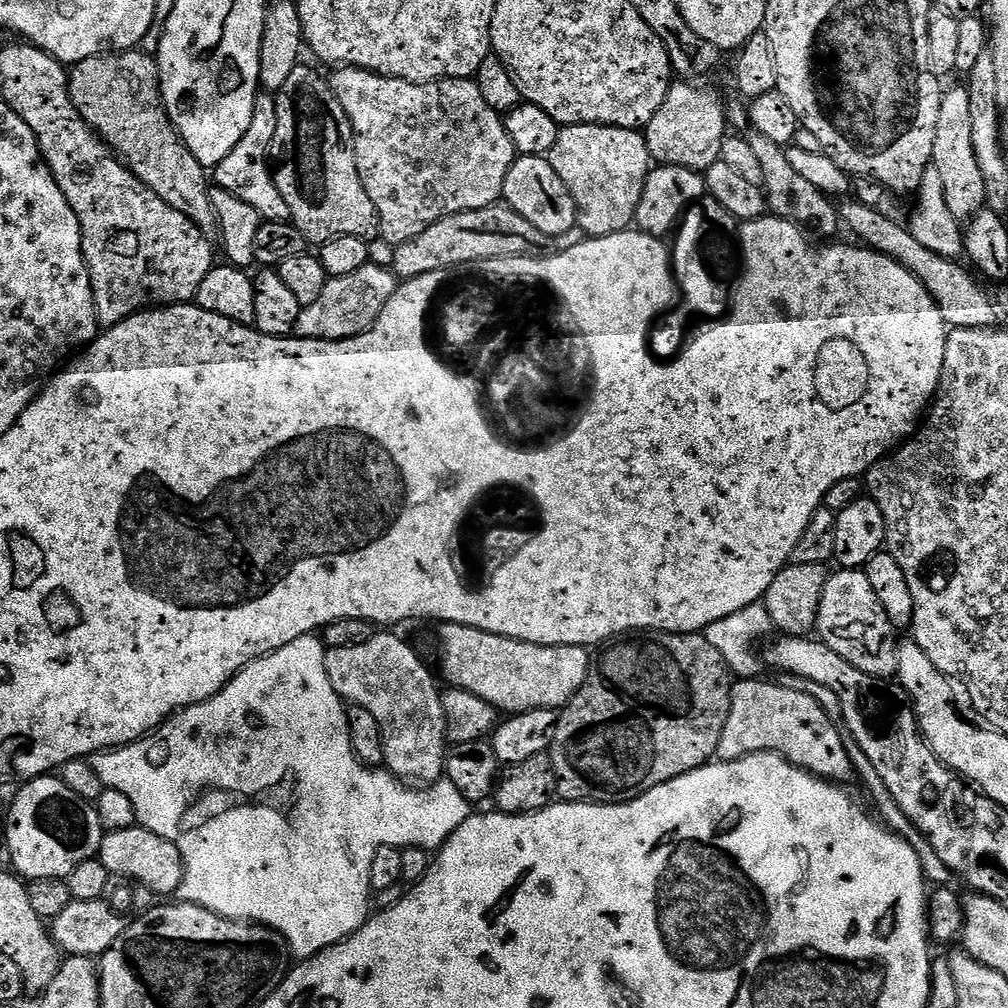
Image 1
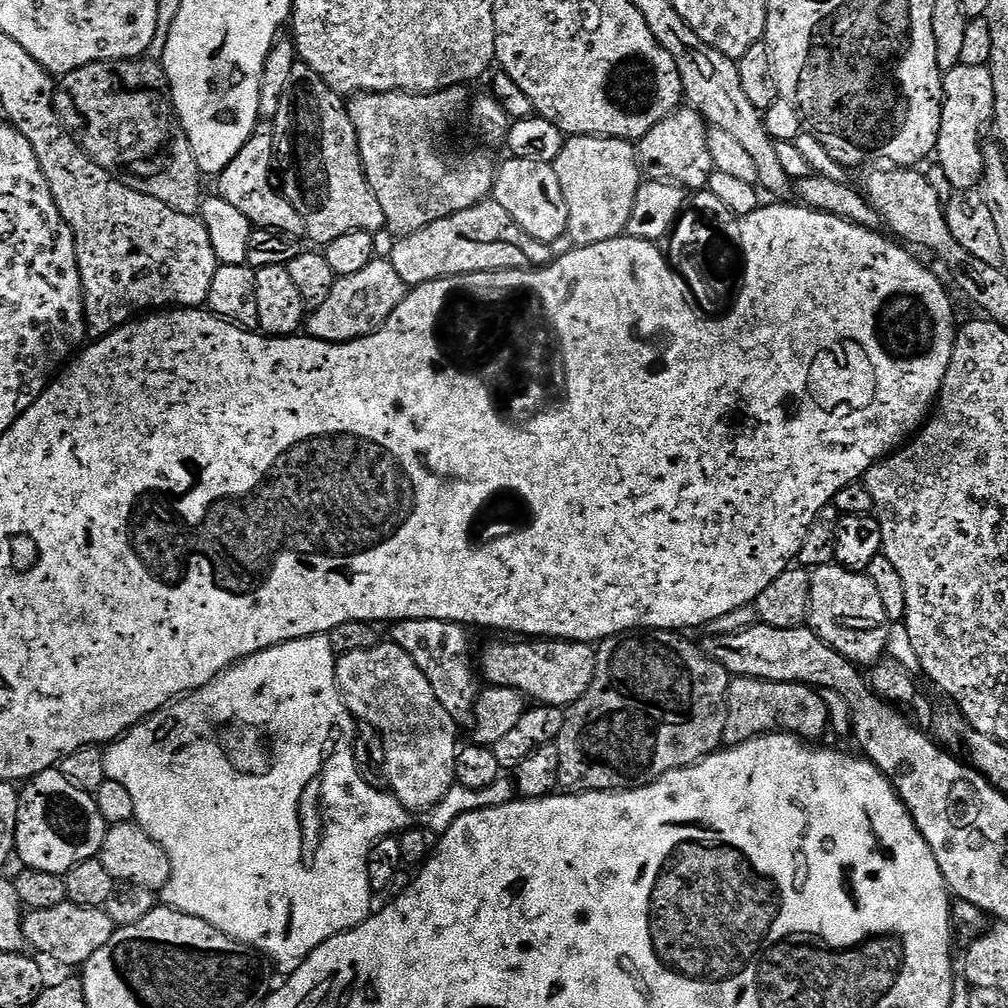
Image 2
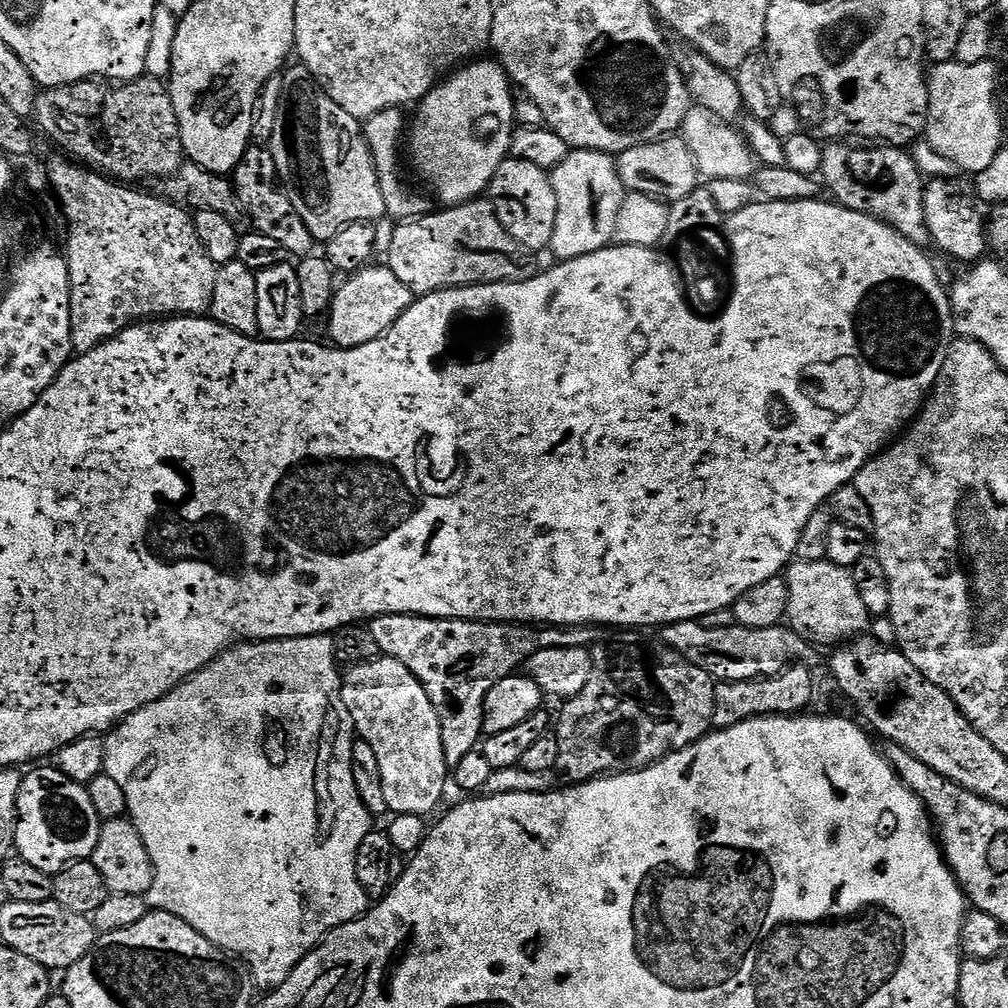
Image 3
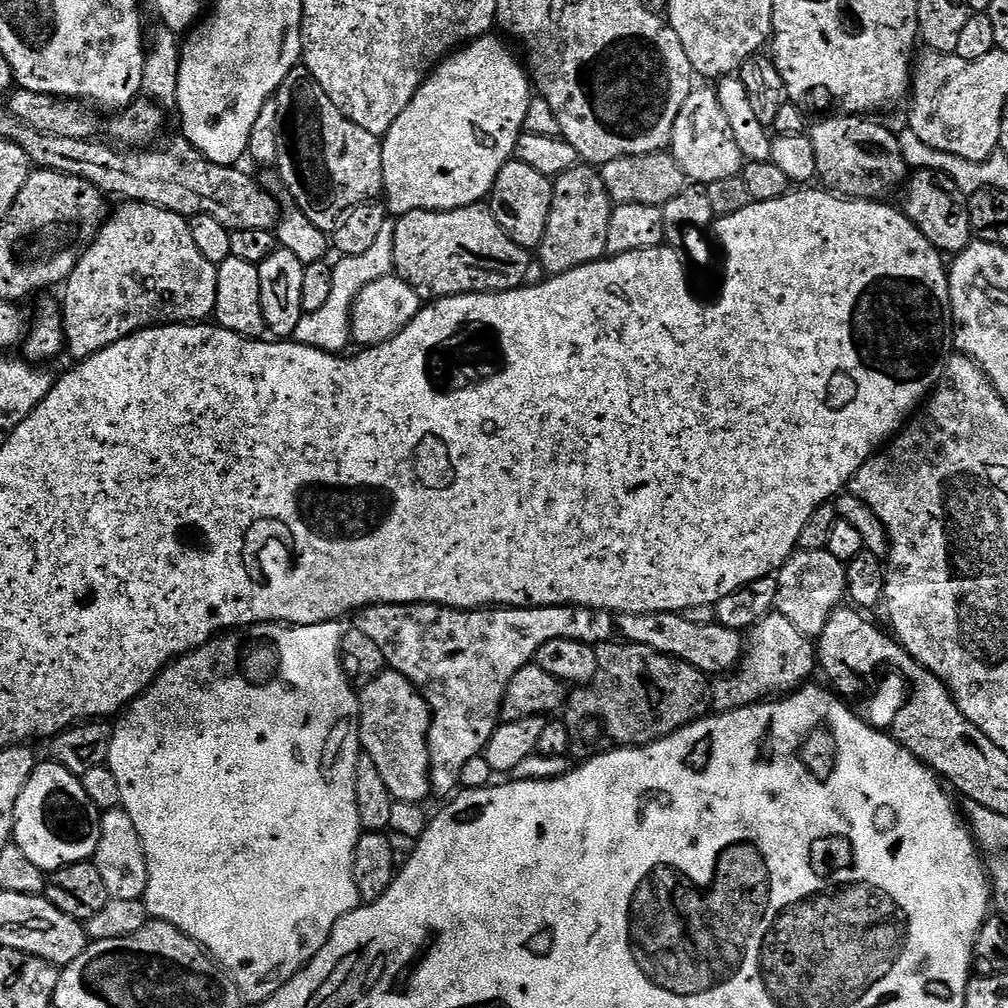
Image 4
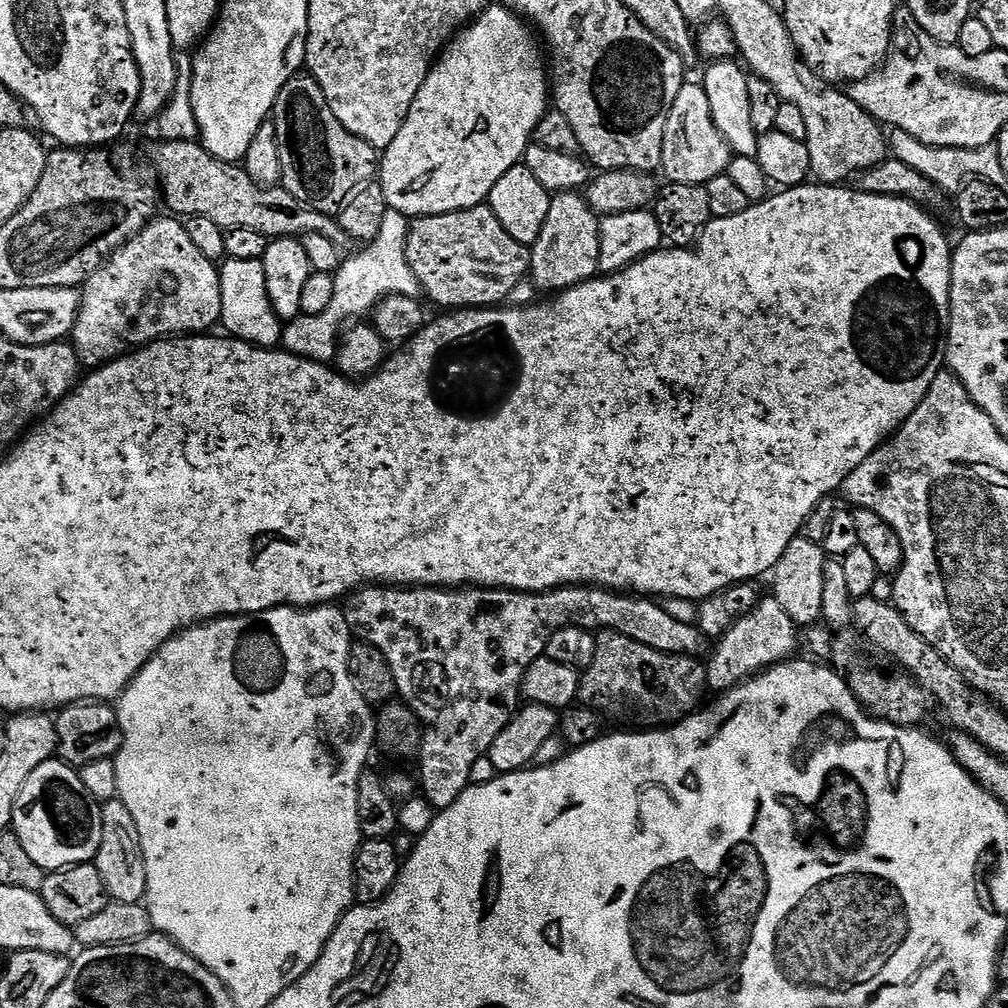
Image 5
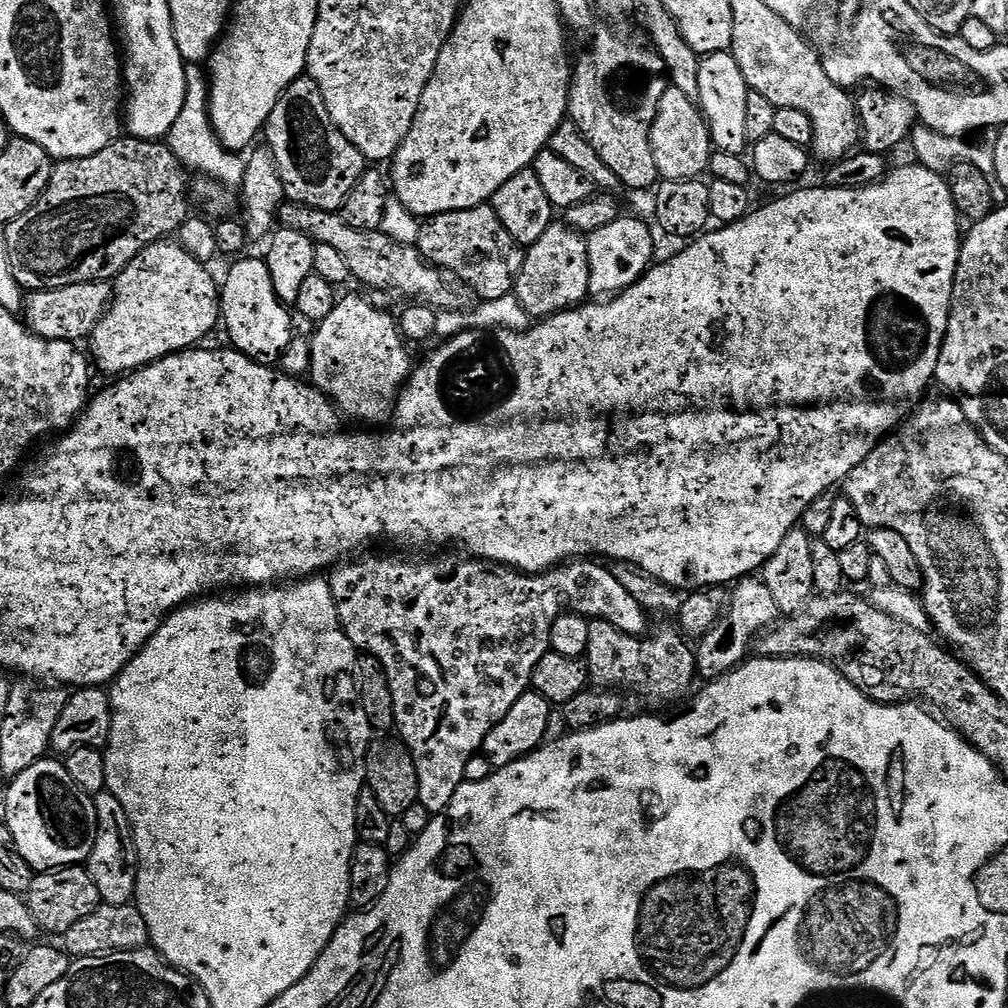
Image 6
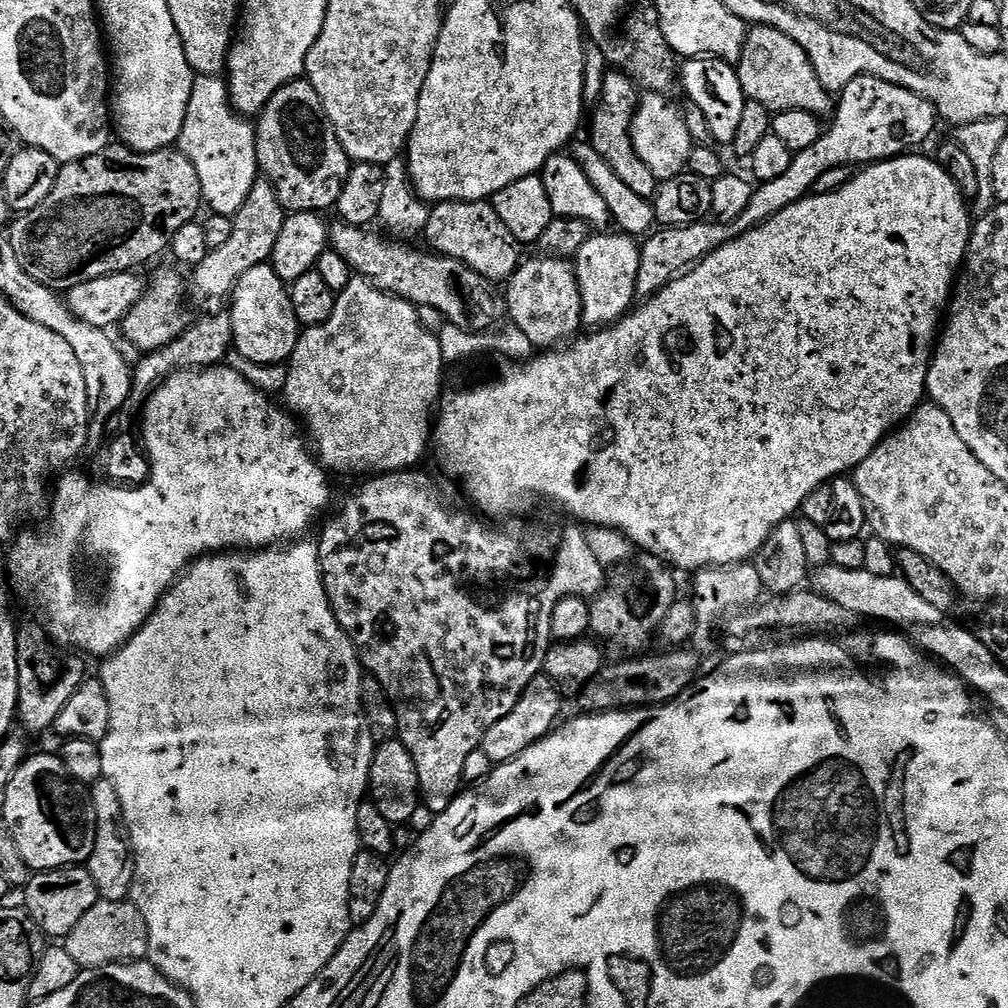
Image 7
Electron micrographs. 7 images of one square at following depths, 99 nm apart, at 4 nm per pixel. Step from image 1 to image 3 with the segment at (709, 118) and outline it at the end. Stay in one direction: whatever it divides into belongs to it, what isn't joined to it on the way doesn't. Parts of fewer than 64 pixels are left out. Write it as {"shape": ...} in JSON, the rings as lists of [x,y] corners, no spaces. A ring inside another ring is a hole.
{"shape":[[[680,134],[665,136],[662,140],[655,140],[619,153],[616,168],[628,192],[656,196],[665,202],[686,198],[686,194],[693,192],[702,180],[699,170],[696,169],[692,146]]]}

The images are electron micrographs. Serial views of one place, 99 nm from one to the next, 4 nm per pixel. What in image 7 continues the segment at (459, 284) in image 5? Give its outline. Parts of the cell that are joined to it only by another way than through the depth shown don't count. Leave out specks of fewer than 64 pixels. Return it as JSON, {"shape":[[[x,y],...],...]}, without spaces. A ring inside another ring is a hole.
{"shape":[[[448,200],[429,211],[423,239],[433,244],[435,251],[449,256],[482,274],[489,282],[507,282],[522,263],[522,245],[506,230],[502,218],[487,200]]]}

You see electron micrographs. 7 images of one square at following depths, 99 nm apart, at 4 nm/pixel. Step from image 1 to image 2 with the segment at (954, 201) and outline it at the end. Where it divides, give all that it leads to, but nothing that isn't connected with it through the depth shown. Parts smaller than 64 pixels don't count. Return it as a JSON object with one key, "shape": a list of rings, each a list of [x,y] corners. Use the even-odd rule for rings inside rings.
{"shape":[[[966,66],[943,73],[944,109],[942,126],[934,153],[953,190],[972,190],[983,178],[983,150],[986,129],[992,123],[994,110],[994,82],[990,82],[990,70],[987,66]]]}

